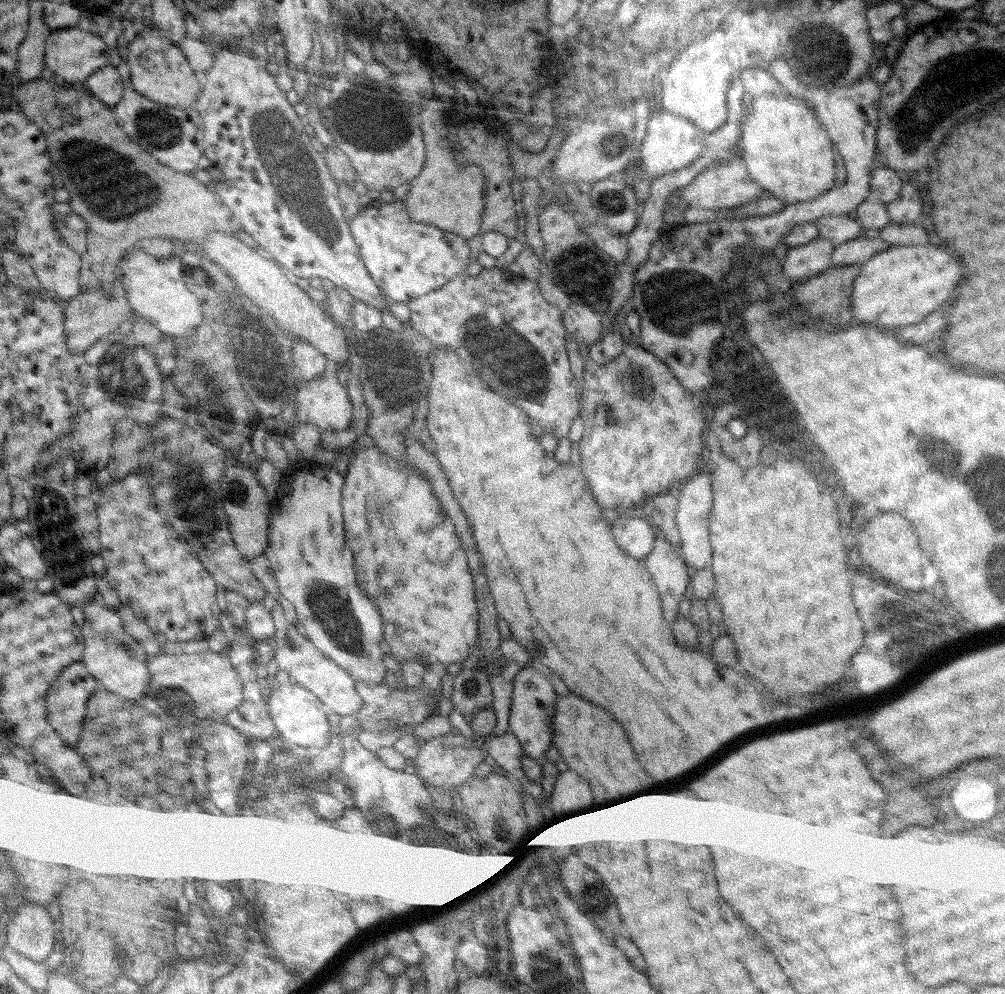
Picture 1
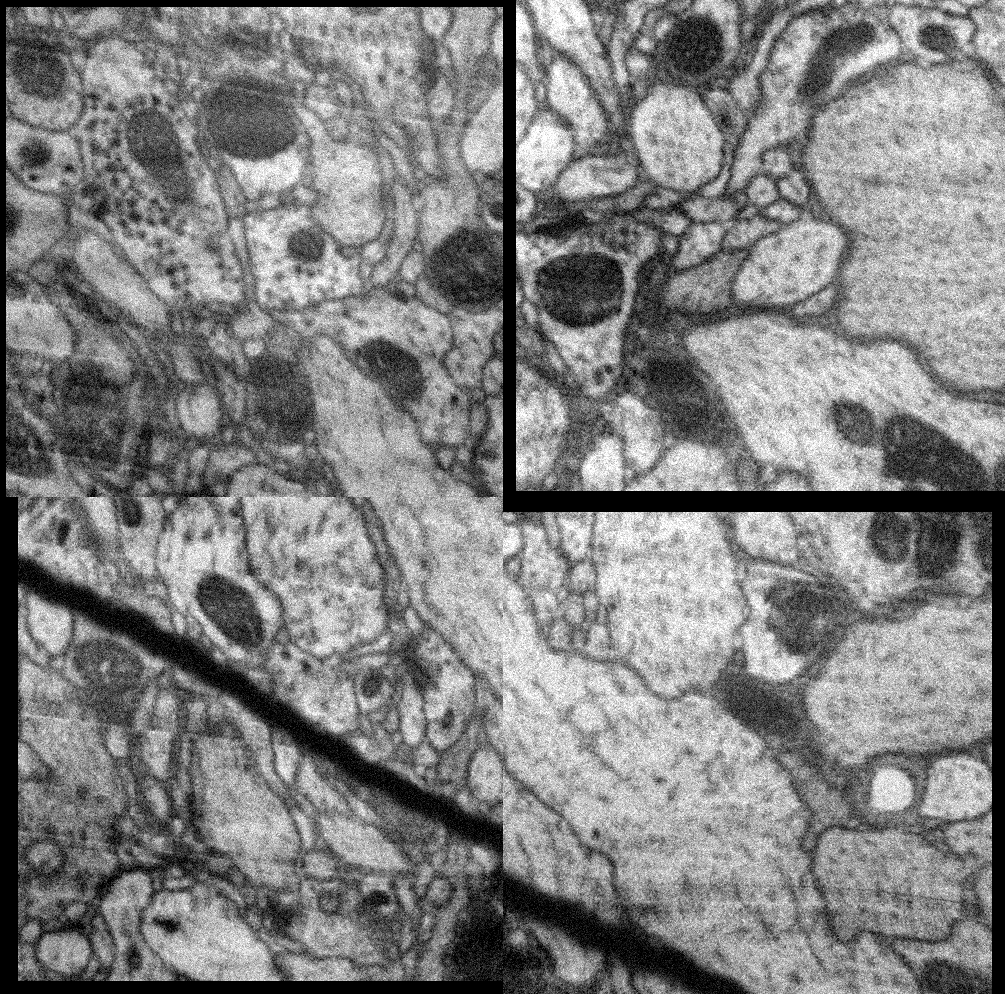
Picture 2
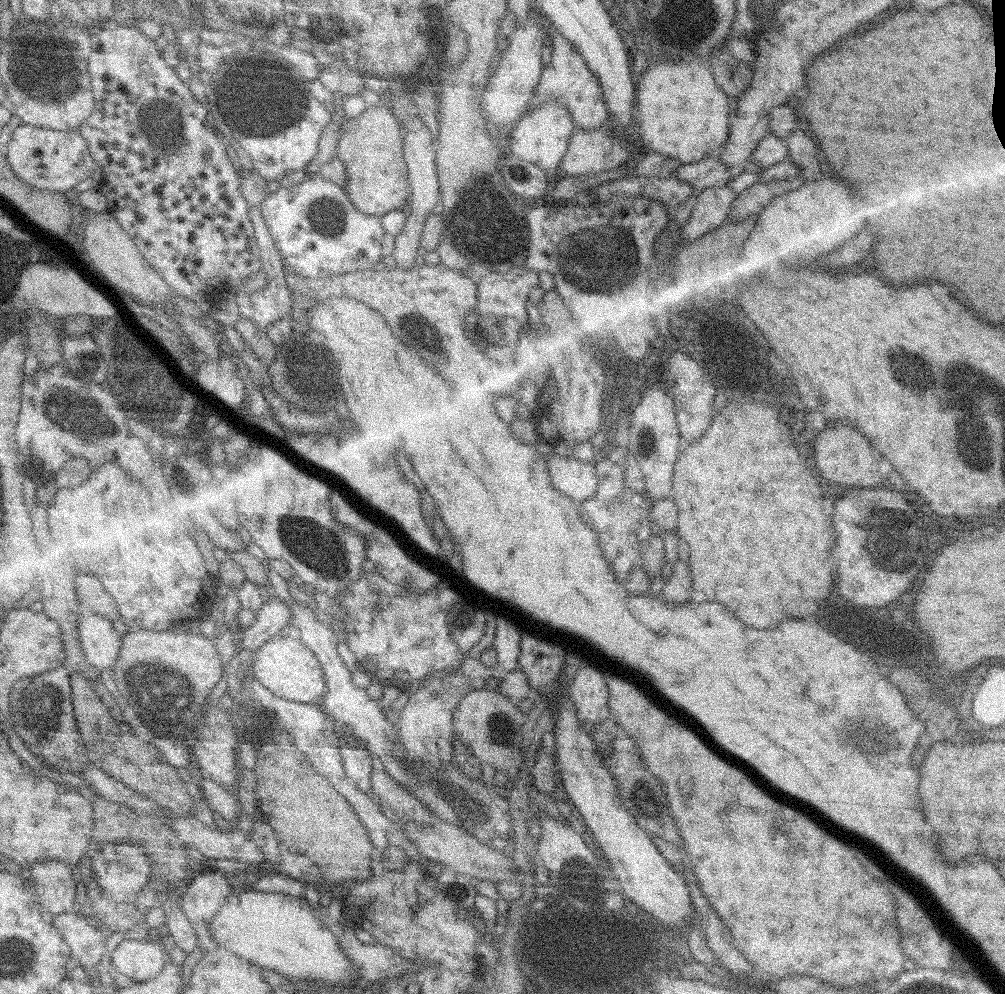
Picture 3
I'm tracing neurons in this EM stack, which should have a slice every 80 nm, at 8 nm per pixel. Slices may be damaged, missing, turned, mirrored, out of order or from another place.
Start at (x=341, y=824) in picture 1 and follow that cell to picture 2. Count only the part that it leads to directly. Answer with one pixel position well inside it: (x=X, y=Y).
(x=308, y=778)

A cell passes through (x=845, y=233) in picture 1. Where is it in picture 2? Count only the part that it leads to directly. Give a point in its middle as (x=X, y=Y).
(x=723, y=209)

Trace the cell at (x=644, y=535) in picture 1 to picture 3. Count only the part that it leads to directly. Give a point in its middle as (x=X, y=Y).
(x=580, y=479)

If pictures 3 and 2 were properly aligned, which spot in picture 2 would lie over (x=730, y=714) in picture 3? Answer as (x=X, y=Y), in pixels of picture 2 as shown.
(x=630, y=790)

